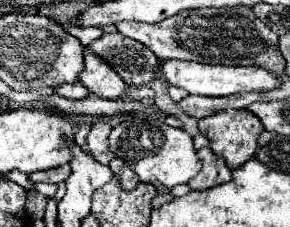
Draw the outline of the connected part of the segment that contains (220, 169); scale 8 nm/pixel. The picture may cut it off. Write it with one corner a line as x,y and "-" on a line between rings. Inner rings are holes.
210,147
200,149
198,157
202,161
202,169
196,177
192,177
188,181
190,189
204,191
204,189
210,189
210,187
216,187
216,185
222,185
222,183
230,181
230,167
220,157
216,157
210,151

